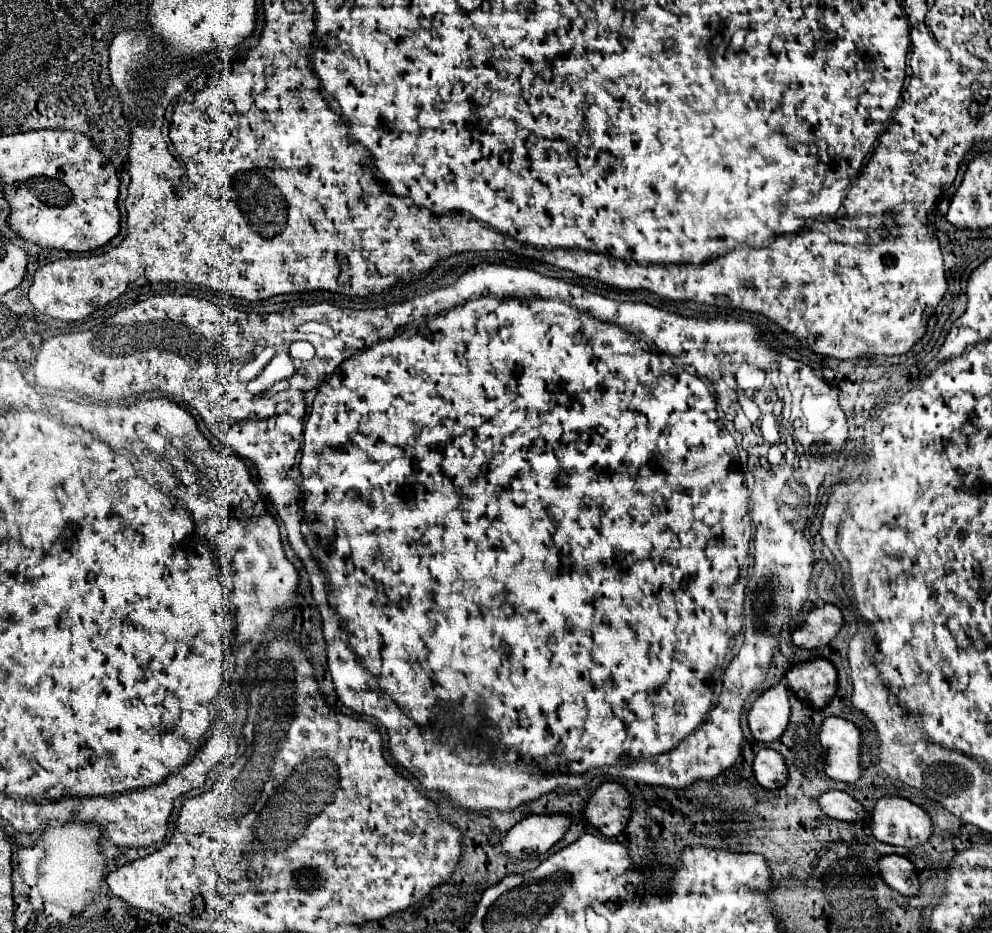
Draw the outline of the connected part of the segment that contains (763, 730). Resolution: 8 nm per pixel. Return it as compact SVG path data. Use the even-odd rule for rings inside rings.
M784 682L762 692L748 710L748 726L758 742L772 742L782 736L788 726L790 702Z

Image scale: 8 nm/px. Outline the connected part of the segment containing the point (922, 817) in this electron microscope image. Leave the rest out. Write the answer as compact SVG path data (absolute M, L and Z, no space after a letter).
M898 796L880 798L872 808L866 826L876 840L906 848L924 844L932 834L928 814L920 806Z

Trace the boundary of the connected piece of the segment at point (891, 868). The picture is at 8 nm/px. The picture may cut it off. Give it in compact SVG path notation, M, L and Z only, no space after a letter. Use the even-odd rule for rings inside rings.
M898 854L890 856L880 856L878 858L878 872L880 878L896 892L904 896L914 896L918 894L918 878L914 864Z

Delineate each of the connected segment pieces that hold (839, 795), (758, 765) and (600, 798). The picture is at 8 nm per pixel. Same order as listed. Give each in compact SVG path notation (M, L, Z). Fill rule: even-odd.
M830 790L830 792L820 794L818 804L820 804L820 810L834 820L856 822L856 820L862 820L868 816L868 812L852 796L848 796L846 792L840 792L840 790Z
M762 748L752 764L754 776L758 780L758 784L766 790L776 790L780 786L786 784L786 764L784 758L770 748Z
M602 784L584 806L584 820L602 836L614 838L630 818L630 796L620 784Z

